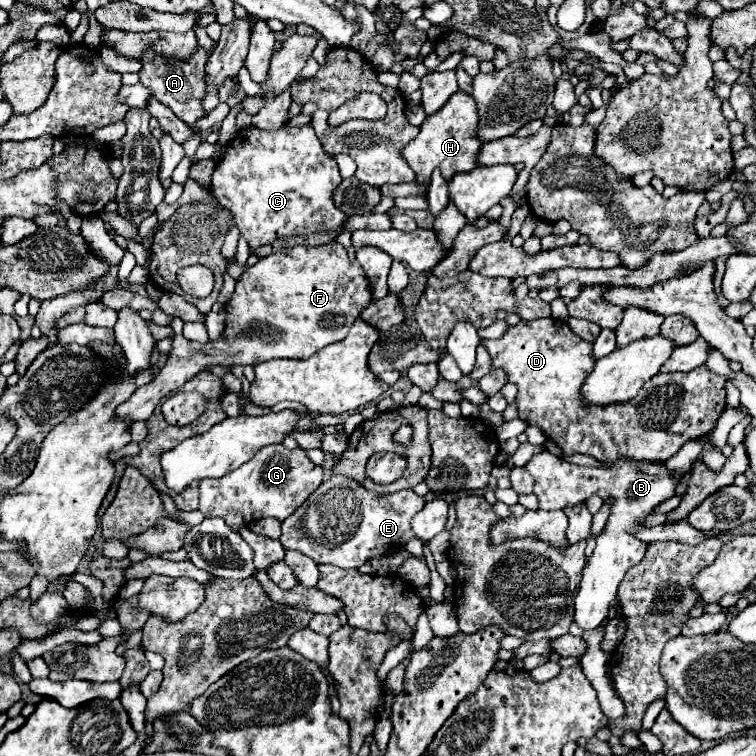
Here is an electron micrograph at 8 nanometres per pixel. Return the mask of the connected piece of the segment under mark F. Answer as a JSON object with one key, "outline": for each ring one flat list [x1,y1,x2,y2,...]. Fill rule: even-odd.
{"outline":[[328,243,320,247,290,247,278,253,272,253,268,257,262,257,256,265,248,267,242,277,236,283,236,291,232,299,226,303,226,327,218,341,210,341,206,345,188,341,182,335,182,321,172,319,172,329,176,331,174,347,168,355,166,365,160,369,160,373,144,387,138,387,136,393,122,403,116,409,116,415,120,419,132,419,132,421,146,421,150,419,152,411,160,403,160,399,172,391,178,391,188,379,196,377,202,371,210,371,216,365,232,367,232,365,258,365,270,359,308,359,316,351,320,351,326,345,342,341,352,323,360,317,360,313,370,305,372,291,368,277,360,263,354,259,348,259,346,249,340,243]]}

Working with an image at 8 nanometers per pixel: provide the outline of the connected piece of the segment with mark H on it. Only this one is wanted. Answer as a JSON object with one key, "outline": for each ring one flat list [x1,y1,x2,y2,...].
{"outline":[[458,91,454,93,448,103,436,111,436,115,428,115,426,121,420,127,420,133,416,139,412,139,402,155,408,161,408,165,416,171,416,181,426,183,436,167,442,169,442,175,450,181,454,173,458,171,472,171,478,163,476,157,482,149,482,141,478,139,478,109,476,101,470,93]]}

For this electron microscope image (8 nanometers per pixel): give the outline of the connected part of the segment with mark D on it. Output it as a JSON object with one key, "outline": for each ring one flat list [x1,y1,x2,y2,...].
{"outline":[[534,319,534,321,520,321,516,327,508,327,504,337,496,341,484,341,494,367,504,369,510,383,518,385,518,409,520,419,530,421,530,425,536,425,544,431,544,435,556,443,564,455,584,453,590,457,596,457,604,463,614,463,616,459,628,459,628,461,652,461,652,463,664,463,670,459,686,441,700,439,708,435,714,427,722,411,726,409,726,393,724,383,726,379,712,373,708,367,696,367,690,373,660,373,644,383,640,395,628,405,590,405,582,399,582,383,588,377,588,373,594,369,594,355,592,355,592,343,576,337,572,329,558,319]]}

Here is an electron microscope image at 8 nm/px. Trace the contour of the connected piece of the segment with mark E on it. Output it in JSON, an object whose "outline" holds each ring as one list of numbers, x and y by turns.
{"outline":[[332,475,308,497,308,503,304,503,304,507,300,507,300,511,296,511,296,513,292,513,292,517,284,519,280,543,284,545,284,549,304,551,304,555,314,559,316,563,332,563,342,569,358,569,372,557,400,551,414,537,410,521,424,505,426,505,426,499,416,495,412,489,380,495,374,491,366,491,358,481,347,476]]}

